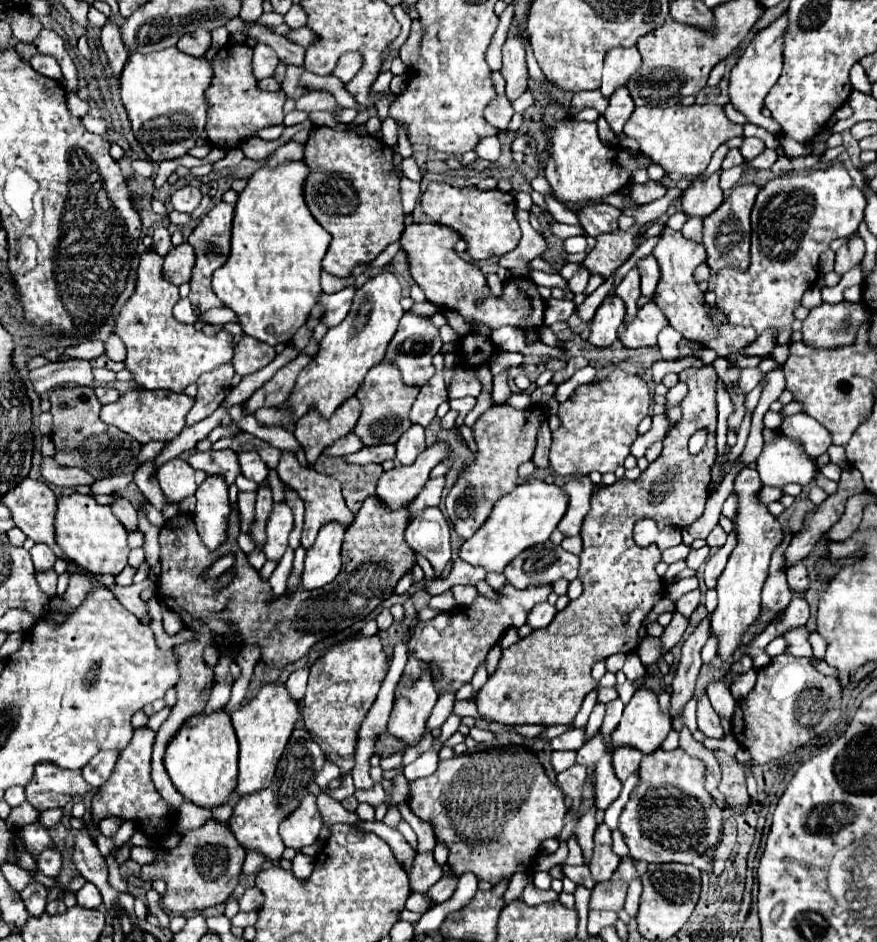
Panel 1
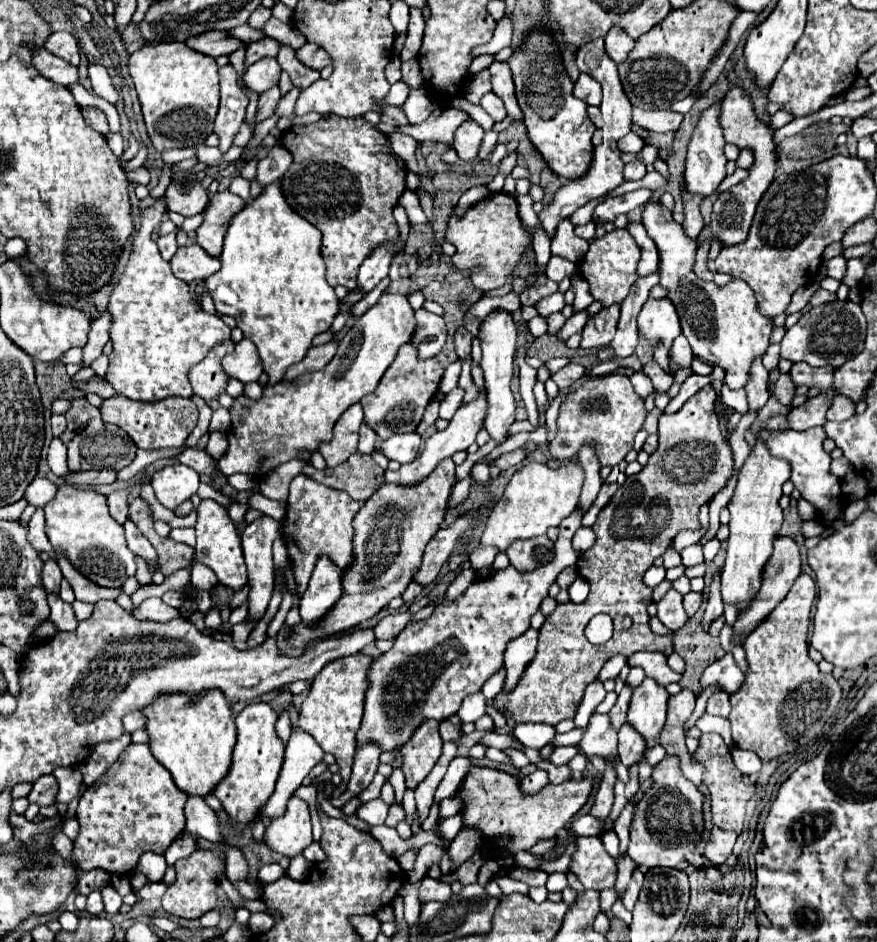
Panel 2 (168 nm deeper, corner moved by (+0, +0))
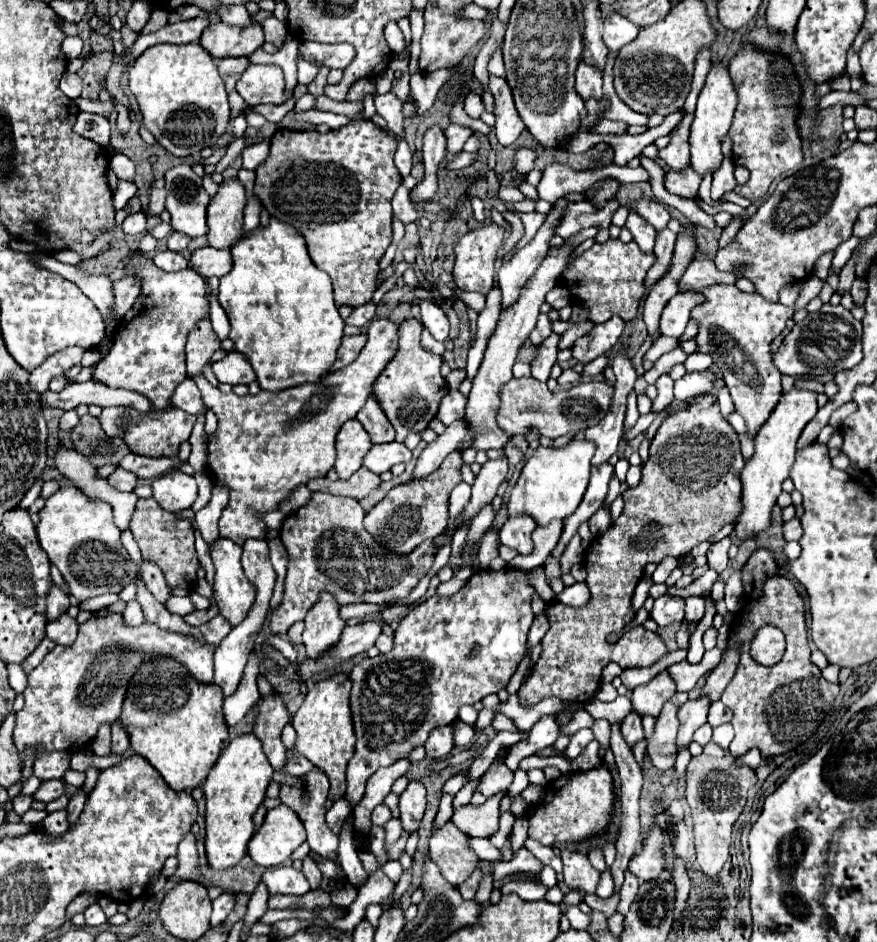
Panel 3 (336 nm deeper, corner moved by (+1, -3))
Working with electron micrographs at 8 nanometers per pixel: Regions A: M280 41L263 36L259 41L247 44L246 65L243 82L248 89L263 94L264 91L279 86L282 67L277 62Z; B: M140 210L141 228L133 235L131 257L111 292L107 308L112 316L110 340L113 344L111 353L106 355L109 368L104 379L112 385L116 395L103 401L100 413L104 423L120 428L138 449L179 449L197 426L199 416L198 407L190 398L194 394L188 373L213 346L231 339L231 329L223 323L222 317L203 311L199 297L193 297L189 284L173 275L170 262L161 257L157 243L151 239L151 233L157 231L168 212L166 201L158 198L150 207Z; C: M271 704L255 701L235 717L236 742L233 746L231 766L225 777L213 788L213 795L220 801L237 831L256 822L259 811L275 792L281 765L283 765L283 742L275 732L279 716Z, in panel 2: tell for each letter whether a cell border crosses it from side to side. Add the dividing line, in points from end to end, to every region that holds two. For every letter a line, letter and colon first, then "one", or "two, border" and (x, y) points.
A: two, border (275, 57), (265, 56), (246, 66)
B: two, border (116, 394), (123, 394), (129, 398), (146, 402), (155, 402), (166, 396), (189, 398)
C: one

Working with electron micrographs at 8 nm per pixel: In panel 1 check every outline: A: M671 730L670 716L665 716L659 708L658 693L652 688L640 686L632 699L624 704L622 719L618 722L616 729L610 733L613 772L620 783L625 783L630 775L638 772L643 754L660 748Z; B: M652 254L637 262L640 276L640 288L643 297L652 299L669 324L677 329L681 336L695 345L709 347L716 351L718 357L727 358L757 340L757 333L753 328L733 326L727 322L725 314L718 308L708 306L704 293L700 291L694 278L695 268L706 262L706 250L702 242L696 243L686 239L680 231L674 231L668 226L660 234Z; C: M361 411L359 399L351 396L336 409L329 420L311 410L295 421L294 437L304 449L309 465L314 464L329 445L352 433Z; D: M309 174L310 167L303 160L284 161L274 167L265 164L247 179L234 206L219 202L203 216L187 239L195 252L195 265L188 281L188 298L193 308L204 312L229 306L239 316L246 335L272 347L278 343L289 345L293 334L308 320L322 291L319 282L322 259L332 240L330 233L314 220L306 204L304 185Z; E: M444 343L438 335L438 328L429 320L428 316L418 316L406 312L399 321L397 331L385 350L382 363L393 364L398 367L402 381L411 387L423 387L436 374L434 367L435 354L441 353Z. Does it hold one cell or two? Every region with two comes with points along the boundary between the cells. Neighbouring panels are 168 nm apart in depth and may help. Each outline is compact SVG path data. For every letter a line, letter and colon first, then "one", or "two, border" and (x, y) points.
A: two, border (612, 750), (617, 747), (628, 746), (636, 748), (642, 754)
B: two, border (652, 254), (659, 269), (659, 278), (653, 299)
C: one
D: two, border (234, 206), (229, 254), (211, 276), (214, 294), (226, 305)
E: one

